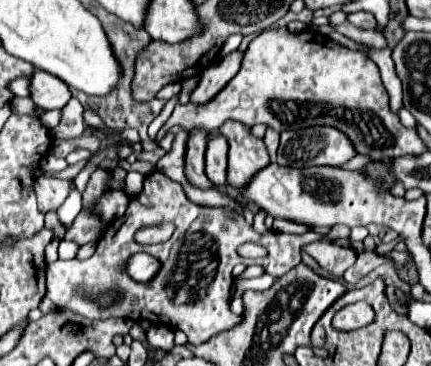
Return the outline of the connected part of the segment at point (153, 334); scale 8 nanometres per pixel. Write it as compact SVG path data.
M163 324L153 325L153 327L147 329L147 341L153 347L171 349L171 347L174 347L174 330Z

